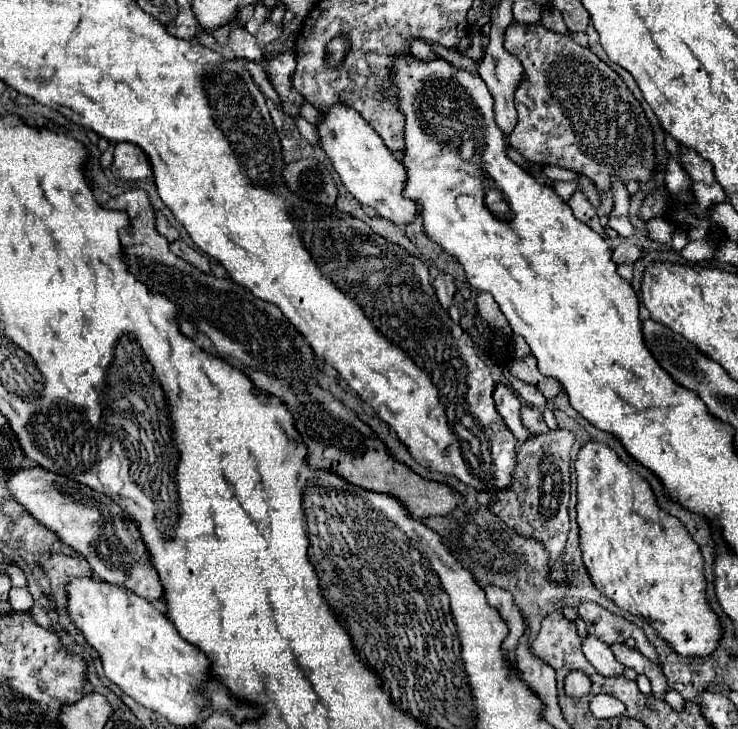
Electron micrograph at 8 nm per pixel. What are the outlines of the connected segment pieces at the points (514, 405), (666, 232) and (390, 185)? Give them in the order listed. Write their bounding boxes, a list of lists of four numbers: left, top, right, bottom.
[[494,386,532,442],[648,218,674,244],[318,104,418,226]]

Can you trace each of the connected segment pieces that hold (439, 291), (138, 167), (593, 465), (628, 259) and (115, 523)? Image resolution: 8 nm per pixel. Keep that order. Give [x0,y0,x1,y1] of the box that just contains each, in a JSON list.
[[432,274,456,308],[110,142,152,180],[576,442,722,658],[612,242,642,264],[8,468,164,602]]

